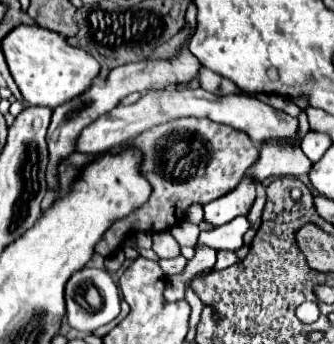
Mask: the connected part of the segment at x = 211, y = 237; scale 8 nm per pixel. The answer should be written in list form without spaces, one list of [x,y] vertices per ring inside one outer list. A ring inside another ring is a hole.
[[[245,216],[233,219],[223,227],[213,227],[209,231],[201,231],[195,247],[205,245],[211,249],[239,249],[243,245],[244,234],[251,229],[251,221]]]

